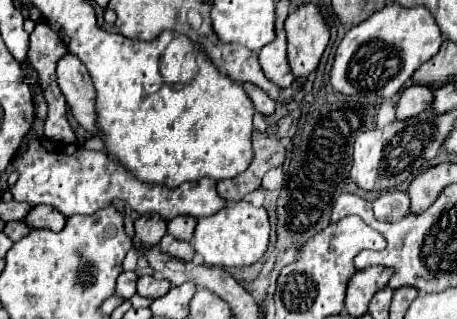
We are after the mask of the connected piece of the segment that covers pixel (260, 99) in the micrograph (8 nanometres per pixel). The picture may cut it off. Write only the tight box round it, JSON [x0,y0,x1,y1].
[242,83,276,115]

